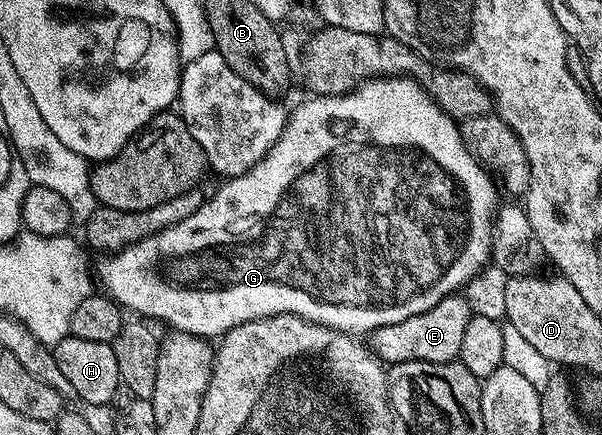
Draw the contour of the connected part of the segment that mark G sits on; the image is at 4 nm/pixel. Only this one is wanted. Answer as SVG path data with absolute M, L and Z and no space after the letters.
M407 78L369 80L350 94L324 94L308 99L296 110L290 111L287 127L270 153L249 172L226 179L222 183L224 186L212 198L210 195L203 206L193 212L193 216L181 220L181 224L165 228L160 234L104 257L107 259L99 266L99 282L104 286L102 289L106 297L128 311L131 309L135 313L132 315L147 320L160 318L171 325L172 331L195 334L208 340L218 339L246 322L278 314L296 314L334 330L346 330L349 334L363 336L366 330L374 332L433 308L441 299L466 287L470 279L488 265L496 183L492 175L468 152L459 135L456 119L444 113L418 83Z

